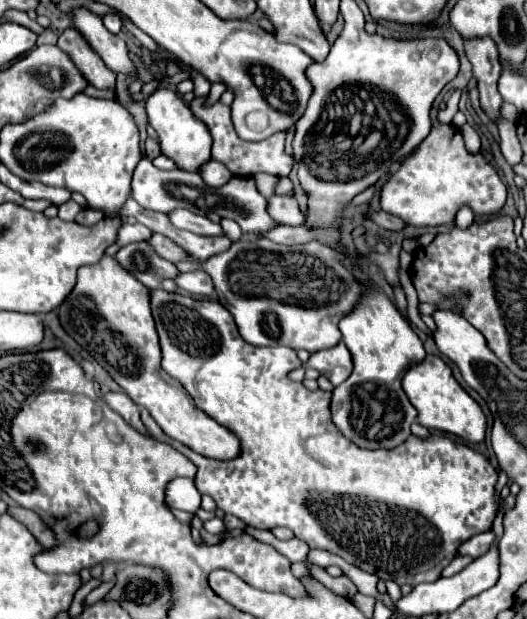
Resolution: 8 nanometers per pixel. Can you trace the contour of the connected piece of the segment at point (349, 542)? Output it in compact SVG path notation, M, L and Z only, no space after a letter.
M155 289L151 291L151 309L153 309L153 317L157 323L157 333L159 333L159 341L161 341L161 351L163 351L163 359L161 359L161 367L165 373L169 373L173 379L177 379L187 393L193 397L195 405L205 411L207 415L211 415L215 421L219 421L221 425L225 425L227 429L231 429L233 433L237 433L237 437L241 439L241 455L233 461L213 461L207 457L201 457L199 453L195 453L193 449L187 449L183 443L167 437L161 427L153 421L153 417L149 415L147 409L141 409L141 419L145 423L145 427L149 429L151 437L155 437L157 441L165 441L169 445L173 445L177 451L181 451L185 457L189 457L193 463L197 463L199 471L195 475L195 485L199 489L201 495L209 495L213 497L213 501L217 503L219 509L223 509L225 513L231 513L235 517L239 517L241 521L245 521L249 527L257 527L257 529L275 529L275 527L289 527L295 537L303 539L309 543L311 549L327 549L331 553L337 553L339 557L343 557L347 563L357 565L359 569L365 569L367 573L377 575L383 581L397 581L399 585L419 585L419 583L431 583L435 579L441 577L443 567L447 567L447 563L451 563L457 557L457 549L463 541L471 539L477 533L489 531L493 525L493 519L499 513L499 499L495 497L495 485L497 485L497 471L495 467L489 463L489 459L485 455L481 455L479 451L471 449L469 445L451 441L447 435L439 435L439 433L431 433L429 437L421 439L411 435L403 445L395 447L395 449L379 449L379 451L369 451L369 449L361 449L355 443L351 443L349 439L345 439L343 435L339 435L339 429L331 423L329 419L329 401L331 401L331 393L327 391L309 391L303 383L295 383L287 377L287 373L295 367L301 367L301 361L297 357L297 353L293 349L287 347L255 347L249 345L241 339L237 325L231 317L231 313L217 301L199 301L199 299L191 299L189 295L179 295L179 293L167 293L163 289Z

